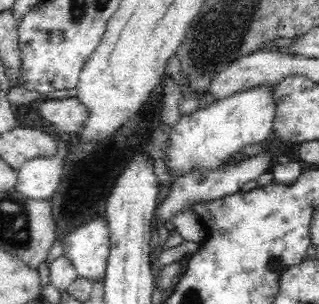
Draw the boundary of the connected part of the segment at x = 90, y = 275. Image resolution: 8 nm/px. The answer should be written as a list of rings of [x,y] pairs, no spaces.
[[[98,215],[88,219],[63,238],[63,253],[74,265],[77,276],[96,282],[105,275],[110,254],[108,219]]]

